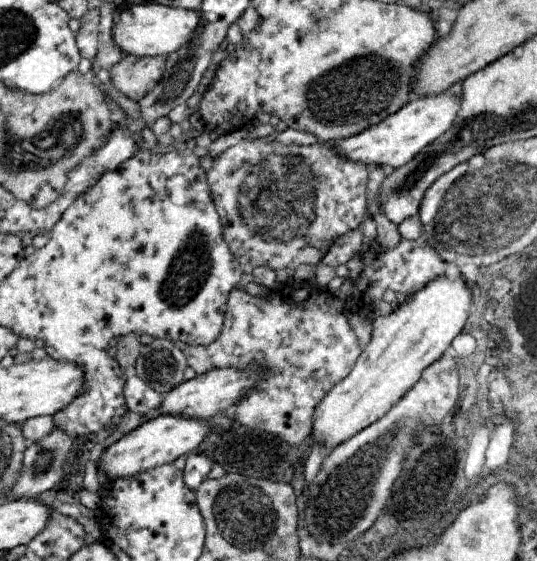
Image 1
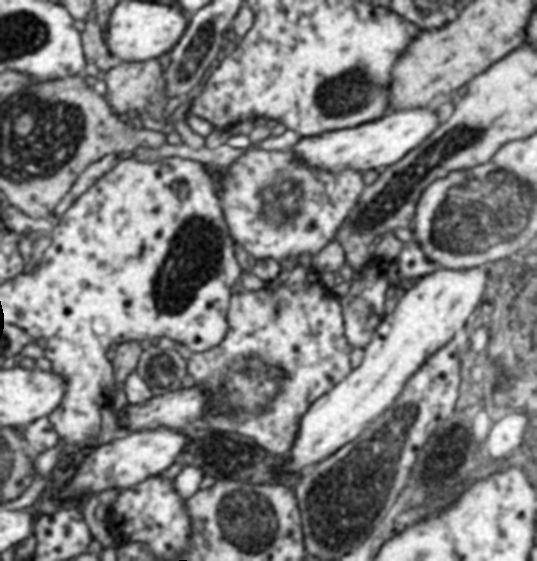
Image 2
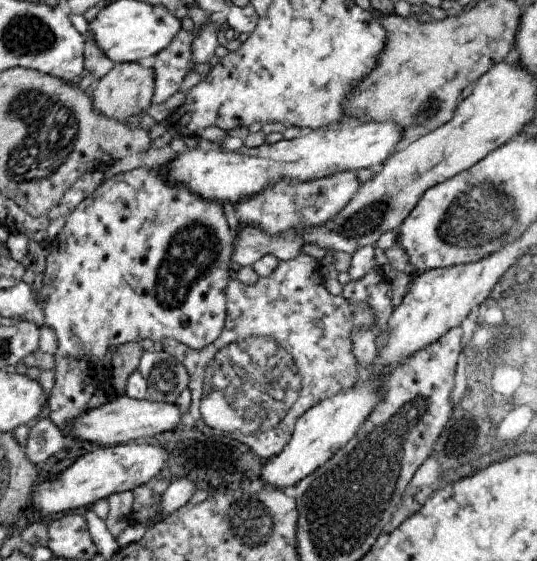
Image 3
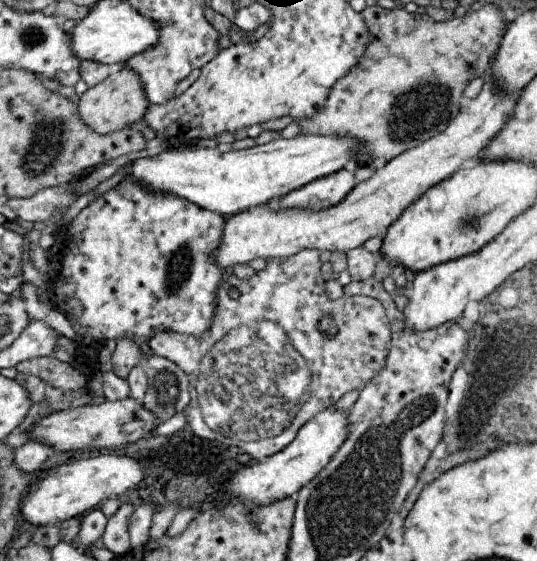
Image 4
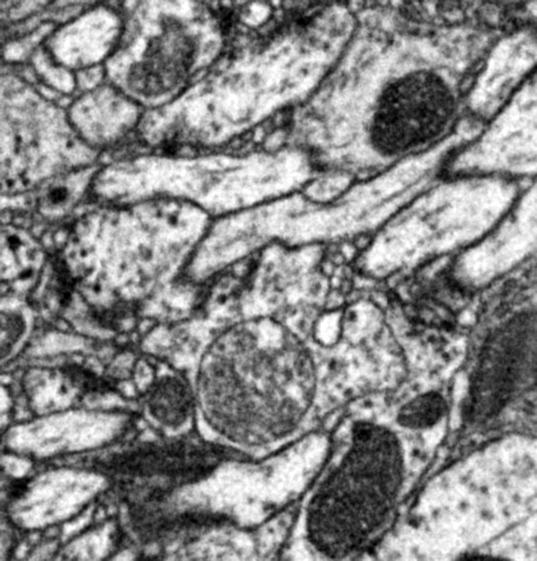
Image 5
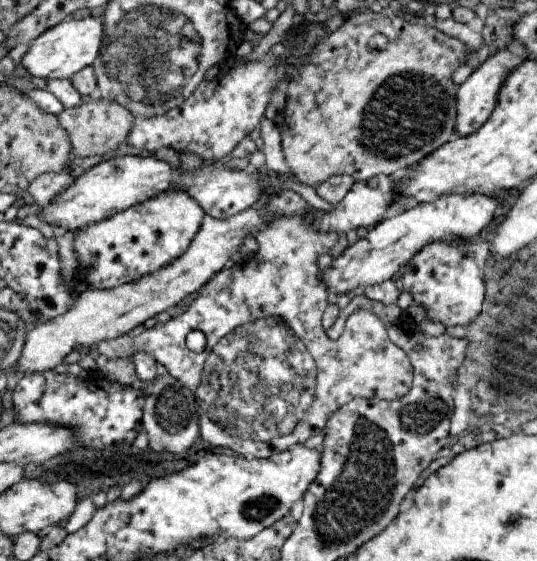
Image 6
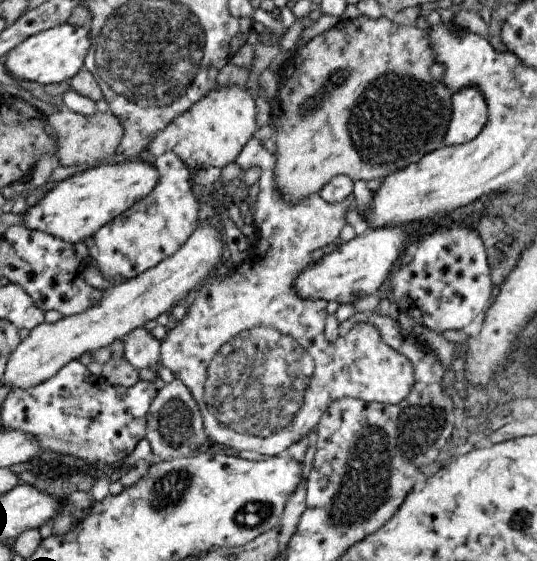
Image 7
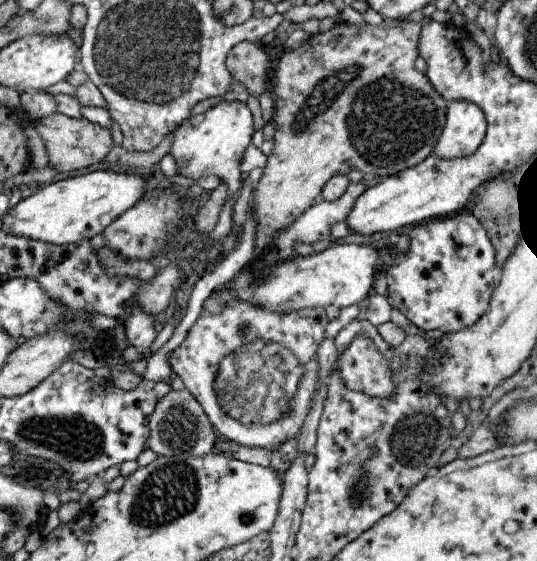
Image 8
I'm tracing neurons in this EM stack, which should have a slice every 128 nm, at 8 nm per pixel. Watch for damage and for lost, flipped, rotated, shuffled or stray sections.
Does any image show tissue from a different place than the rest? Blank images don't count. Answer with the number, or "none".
none

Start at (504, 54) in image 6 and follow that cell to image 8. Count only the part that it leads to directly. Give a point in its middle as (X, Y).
(465, 128)

